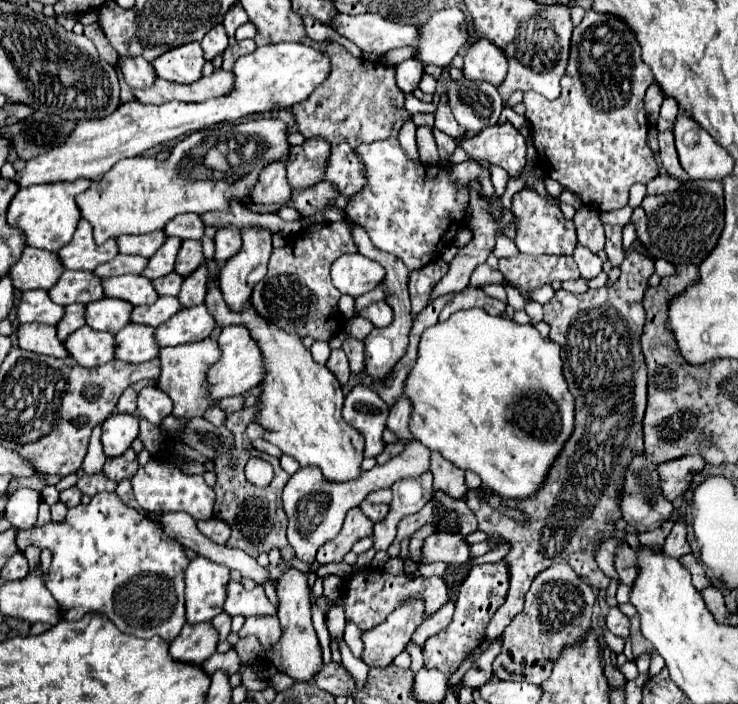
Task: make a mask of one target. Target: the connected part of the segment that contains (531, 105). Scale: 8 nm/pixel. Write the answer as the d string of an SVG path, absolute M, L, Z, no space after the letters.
M586 10L584 20L572 32L568 68L562 76L562 94L556 100L542 98L536 92L524 94L526 118L532 124L532 142L538 150L538 166L566 190L578 194L588 208L610 212L628 204L628 190L634 184L648 184L658 176L656 158L648 146L648 120L644 112L644 94L654 76L640 56L636 34L618 16Z

